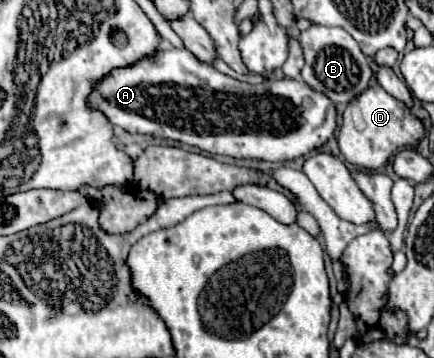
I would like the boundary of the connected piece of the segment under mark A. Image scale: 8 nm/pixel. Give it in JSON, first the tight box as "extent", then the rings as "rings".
{"extent":[90,31,338,162],"rings":[[[174,31],[171,36],[170,34],[167,35],[165,38],[160,37],[160,48],[152,58],[144,58],[144,60],[136,62],[134,66],[114,70],[102,82],[98,82],[94,92],[90,94],[90,104],[94,108],[100,108],[114,126],[126,128],[128,132],[134,132],[134,134],[140,132],[140,134],[152,134],[152,136],[160,136],[160,138],[168,138],[168,140],[178,140],[178,142],[196,146],[196,148],[200,148],[204,152],[210,152],[210,154],[224,154],[224,156],[232,156],[232,158],[258,158],[258,160],[268,160],[268,162],[286,162],[286,160],[302,158],[302,156],[322,148],[334,136],[334,130],[338,128],[338,124],[336,124],[336,106],[322,92],[316,92],[314,88],[310,88],[302,80],[292,80],[292,78],[266,78],[260,84],[248,84],[248,82],[230,78],[230,76],[218,72],[212,64],[204,64],[204,62],[196,60],[196,56],[192,56],[192,52],[188,52]]]}

